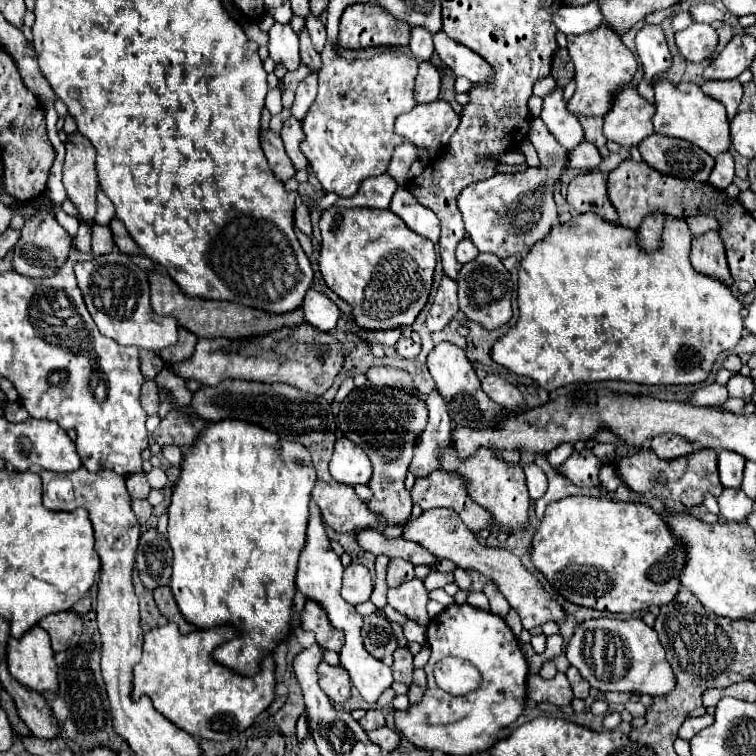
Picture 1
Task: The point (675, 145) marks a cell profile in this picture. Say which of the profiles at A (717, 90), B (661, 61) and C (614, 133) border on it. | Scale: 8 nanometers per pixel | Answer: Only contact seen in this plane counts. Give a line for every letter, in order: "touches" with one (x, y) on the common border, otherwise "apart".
A: apart
B: apart
C: touches (644, 138)

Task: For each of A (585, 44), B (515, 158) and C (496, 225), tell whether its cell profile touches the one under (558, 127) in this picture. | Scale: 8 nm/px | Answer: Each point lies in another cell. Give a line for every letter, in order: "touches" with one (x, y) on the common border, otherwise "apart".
A: touches (570, 112)
B: apart
C: touches (553, 135)

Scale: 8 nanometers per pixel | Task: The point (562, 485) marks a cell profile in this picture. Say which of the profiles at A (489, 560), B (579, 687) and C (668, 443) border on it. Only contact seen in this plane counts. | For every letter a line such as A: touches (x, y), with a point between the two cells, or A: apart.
A: apart
B: apart
C: apart

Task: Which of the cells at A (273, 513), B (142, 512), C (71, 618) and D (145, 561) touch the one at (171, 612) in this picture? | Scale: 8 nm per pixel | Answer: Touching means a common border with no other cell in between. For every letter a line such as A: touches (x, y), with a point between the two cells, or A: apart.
A: touches (180, 609)
B: apart
C: apart
D: touches (160, 585)

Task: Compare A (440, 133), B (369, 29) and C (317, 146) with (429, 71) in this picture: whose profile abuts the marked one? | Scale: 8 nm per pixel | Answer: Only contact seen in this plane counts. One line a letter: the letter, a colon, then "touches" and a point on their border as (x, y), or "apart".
A: touches (428, 102)
B: apart
C: touches (414, 83)

